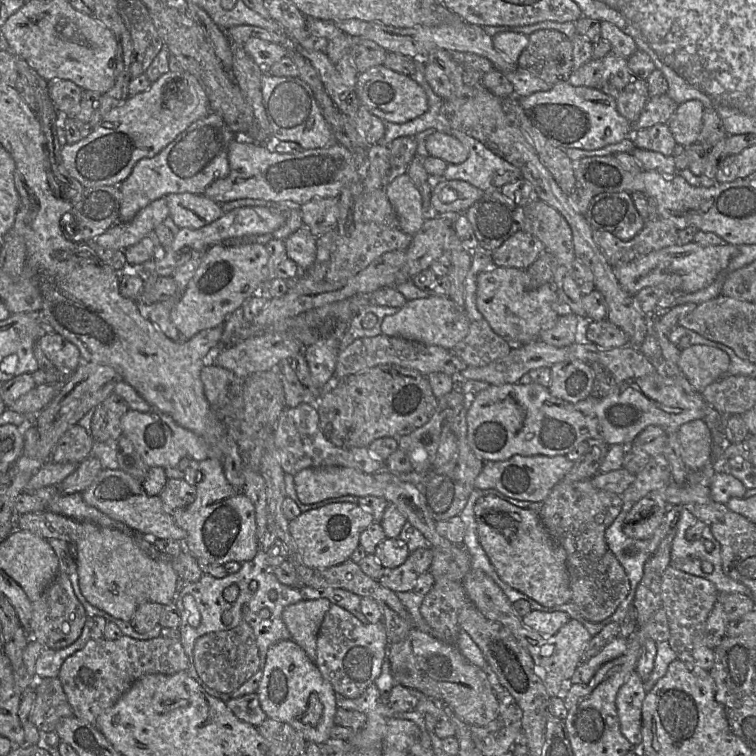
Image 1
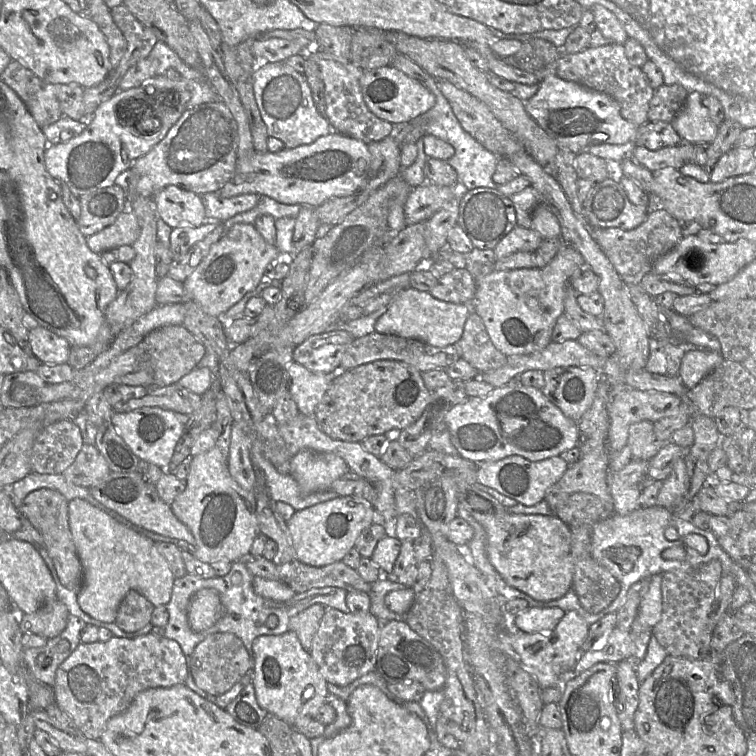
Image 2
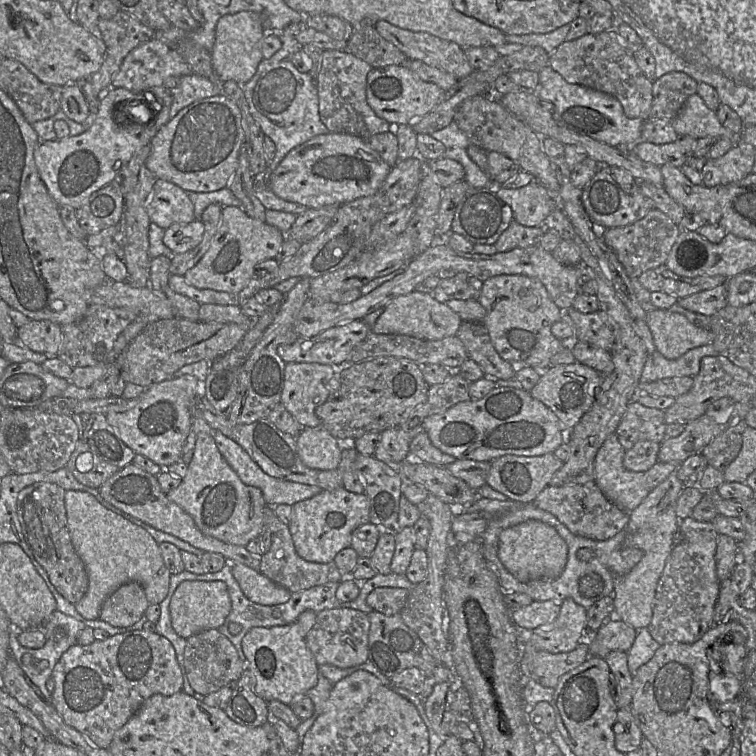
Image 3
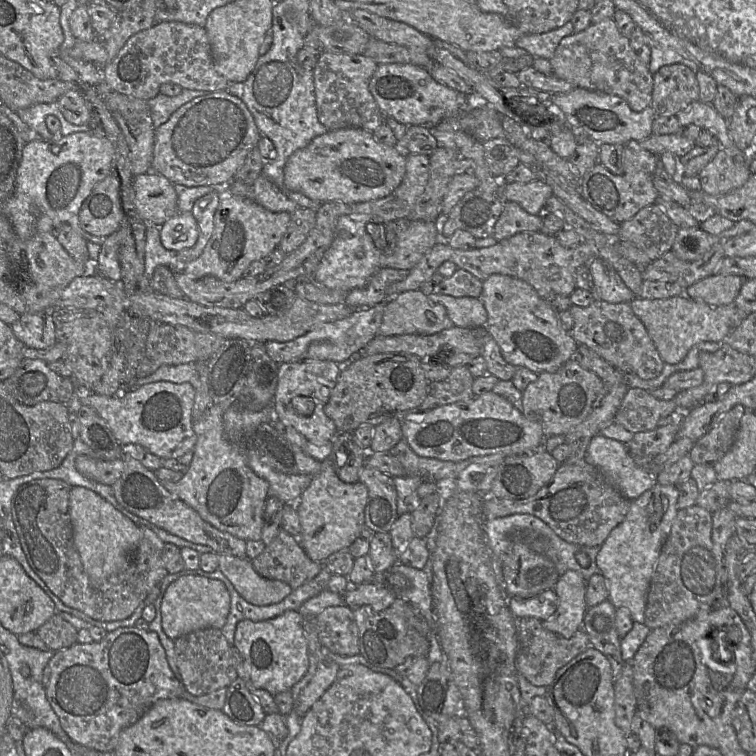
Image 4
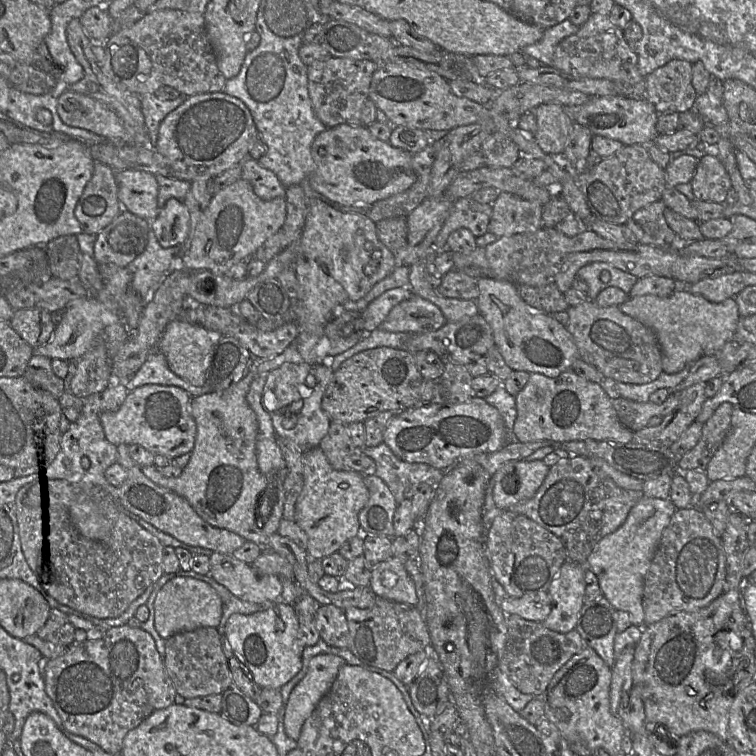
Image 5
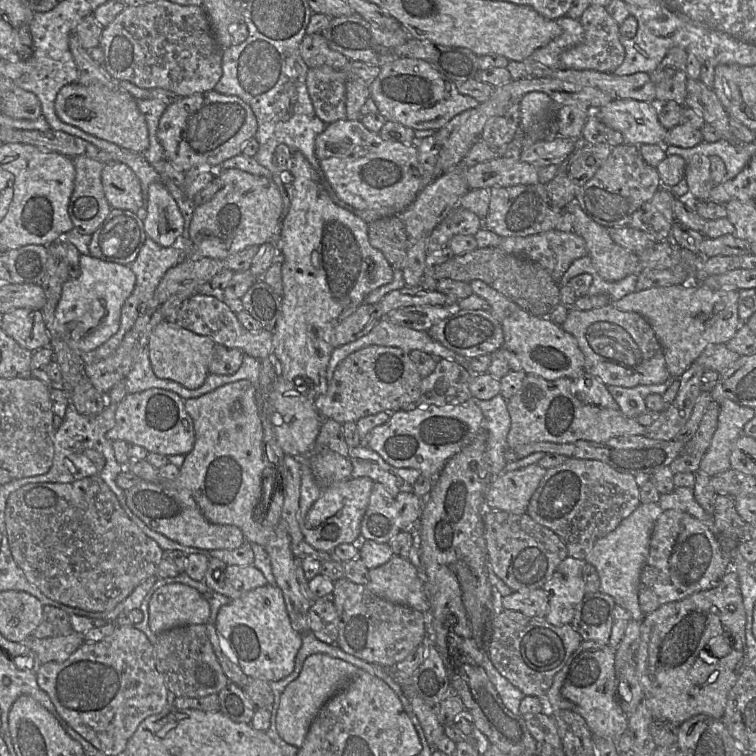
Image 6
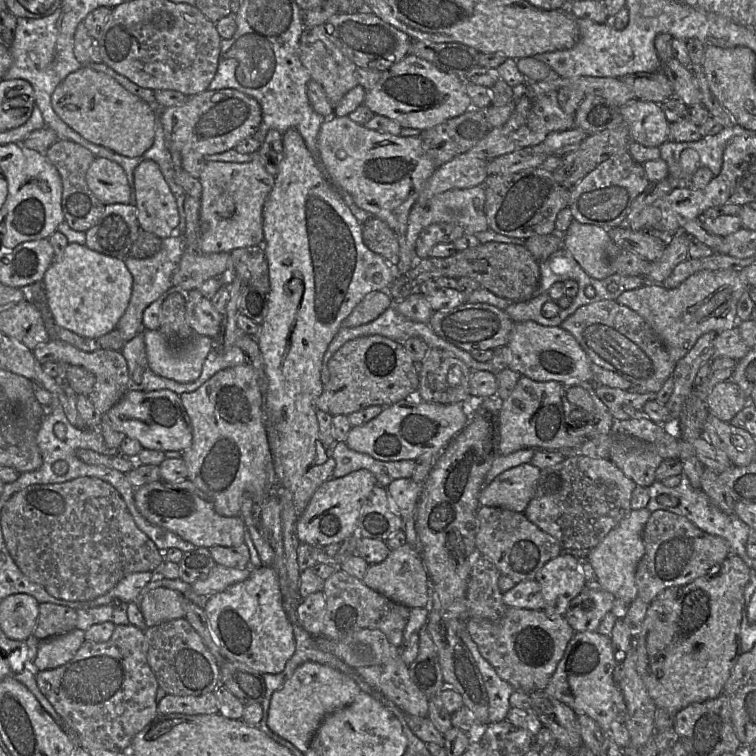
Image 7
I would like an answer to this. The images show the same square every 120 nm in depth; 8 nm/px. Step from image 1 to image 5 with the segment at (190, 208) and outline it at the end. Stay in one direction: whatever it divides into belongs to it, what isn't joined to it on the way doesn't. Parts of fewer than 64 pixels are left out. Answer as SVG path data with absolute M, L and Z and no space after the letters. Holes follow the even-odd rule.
M137 169L115 173L121 206L141 218L152 221L159 214L159 186L155 175Z

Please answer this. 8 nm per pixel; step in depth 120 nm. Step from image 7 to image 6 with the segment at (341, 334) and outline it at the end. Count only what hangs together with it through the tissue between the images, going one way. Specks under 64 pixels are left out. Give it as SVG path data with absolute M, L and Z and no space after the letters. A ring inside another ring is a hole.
M388 317L381 318L372 330L361 338L336 347L332 350L326 369L329 382L339 362L351 353L371 345L396 347L409 353L420 350L436 359L448 359L459 363L468 370L468 359L449 350L430 337L427 331L414 330L391 322Z

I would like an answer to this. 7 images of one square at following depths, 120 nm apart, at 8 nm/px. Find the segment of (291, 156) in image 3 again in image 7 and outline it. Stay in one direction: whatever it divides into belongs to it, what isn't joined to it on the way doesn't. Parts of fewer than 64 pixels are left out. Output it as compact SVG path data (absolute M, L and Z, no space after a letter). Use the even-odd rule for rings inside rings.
M332 116L322 124L317 144L319 159L330 182L337 189L348 193L359 208L372 217L383 220L395 232L399 243L399 262L394 267L394 272L396 275L407 273L416 262L415 250L411 251L406 243L409 213L425 183L436 170L435 164L424 150L421 134L414 137L394 136L368 129L347 116Z

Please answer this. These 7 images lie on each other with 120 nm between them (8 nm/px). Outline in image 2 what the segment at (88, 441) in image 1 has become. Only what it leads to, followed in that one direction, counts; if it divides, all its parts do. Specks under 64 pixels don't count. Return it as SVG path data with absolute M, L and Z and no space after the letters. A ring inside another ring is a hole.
M62 419L47 425L33 444L32 472L63 473L74 462L84 443L80 428L72 419Z

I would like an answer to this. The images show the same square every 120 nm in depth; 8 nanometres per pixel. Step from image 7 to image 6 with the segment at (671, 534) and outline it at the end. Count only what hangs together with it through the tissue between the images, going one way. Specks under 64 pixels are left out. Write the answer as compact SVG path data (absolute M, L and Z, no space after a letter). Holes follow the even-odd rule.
M665 510L655 522L648 558L640 575L640 609L647 615L664 604L714 588L730 568L731 561L719 539L705 524L688 513Z

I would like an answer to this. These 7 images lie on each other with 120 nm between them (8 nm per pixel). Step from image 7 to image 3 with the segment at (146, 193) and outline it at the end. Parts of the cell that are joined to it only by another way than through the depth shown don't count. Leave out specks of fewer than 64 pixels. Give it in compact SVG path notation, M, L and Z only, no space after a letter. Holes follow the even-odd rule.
M201 219L190 223L174 223L165 230L163 242L174 254L181 254L195 248L204 235Z

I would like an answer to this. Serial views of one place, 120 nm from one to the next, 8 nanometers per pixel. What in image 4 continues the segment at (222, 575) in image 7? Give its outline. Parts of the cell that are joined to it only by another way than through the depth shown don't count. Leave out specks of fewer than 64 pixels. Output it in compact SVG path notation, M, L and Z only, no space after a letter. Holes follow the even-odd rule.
M218 554L218 570L233 584L239 595L256 606L276 604L288 596L292 589L279 580L260 576L251 560Z

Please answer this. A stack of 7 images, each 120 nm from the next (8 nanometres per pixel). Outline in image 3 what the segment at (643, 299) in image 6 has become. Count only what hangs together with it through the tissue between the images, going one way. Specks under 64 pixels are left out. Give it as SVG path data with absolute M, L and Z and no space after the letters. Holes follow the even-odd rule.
M656 308L647 312L645 321L658 352L667 359L677 359L688 350L713 343L713 333L694 325L683 314Z

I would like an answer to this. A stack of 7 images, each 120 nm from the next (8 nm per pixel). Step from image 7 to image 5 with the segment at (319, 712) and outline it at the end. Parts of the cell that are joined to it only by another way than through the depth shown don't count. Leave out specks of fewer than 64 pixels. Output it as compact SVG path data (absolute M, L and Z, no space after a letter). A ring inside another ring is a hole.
M318 654L310 660L305 677L293 688L285 706L283 723L289 738L299 739L305 721L332 687L340 668L346 664L343 658L333 654Z

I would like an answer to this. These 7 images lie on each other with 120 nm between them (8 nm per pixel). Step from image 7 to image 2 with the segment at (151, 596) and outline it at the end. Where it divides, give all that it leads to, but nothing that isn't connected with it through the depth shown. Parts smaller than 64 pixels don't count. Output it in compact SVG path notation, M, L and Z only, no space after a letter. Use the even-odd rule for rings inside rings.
M204 588L196 592L189 603L187 619L190 628L202 632L213 626L224 615L218 591Z

